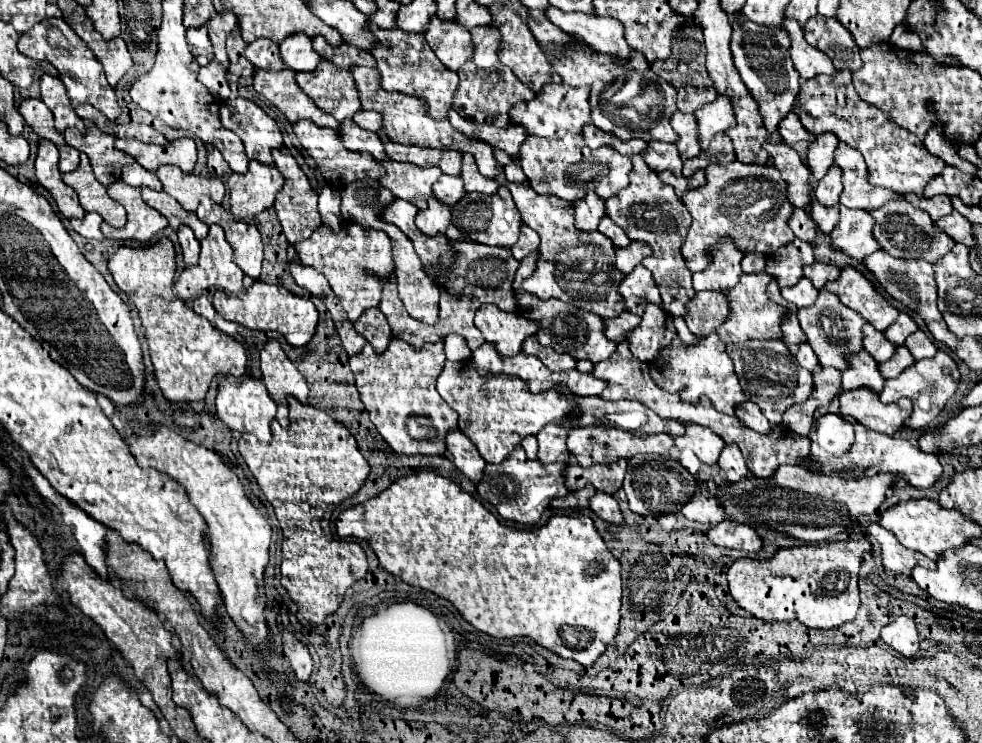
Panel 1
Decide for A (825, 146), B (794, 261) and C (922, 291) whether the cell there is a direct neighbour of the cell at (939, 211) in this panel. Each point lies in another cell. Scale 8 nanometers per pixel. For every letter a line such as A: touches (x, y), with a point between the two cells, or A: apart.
A: apart
B: apart
C: apart

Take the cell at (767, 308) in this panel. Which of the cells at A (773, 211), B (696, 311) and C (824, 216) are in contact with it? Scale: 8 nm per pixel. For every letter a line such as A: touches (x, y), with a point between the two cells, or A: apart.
A: apart
B: touches (728, 311)
C: apart

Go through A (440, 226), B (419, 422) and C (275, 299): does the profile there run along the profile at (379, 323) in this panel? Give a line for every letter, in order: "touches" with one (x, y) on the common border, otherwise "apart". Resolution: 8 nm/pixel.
A: apart
B: touches (377, 350)
C: apart

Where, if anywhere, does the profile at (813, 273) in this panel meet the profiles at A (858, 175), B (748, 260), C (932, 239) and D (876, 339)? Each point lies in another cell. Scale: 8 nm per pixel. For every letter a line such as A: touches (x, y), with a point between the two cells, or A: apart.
A: apart
B: apart
C: apart
D: apart

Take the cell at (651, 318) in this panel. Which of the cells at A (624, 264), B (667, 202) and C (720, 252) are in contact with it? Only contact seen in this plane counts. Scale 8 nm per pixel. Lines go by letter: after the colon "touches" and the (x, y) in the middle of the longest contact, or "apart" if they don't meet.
A: apart
B: touches (667, 311)
C: apart

